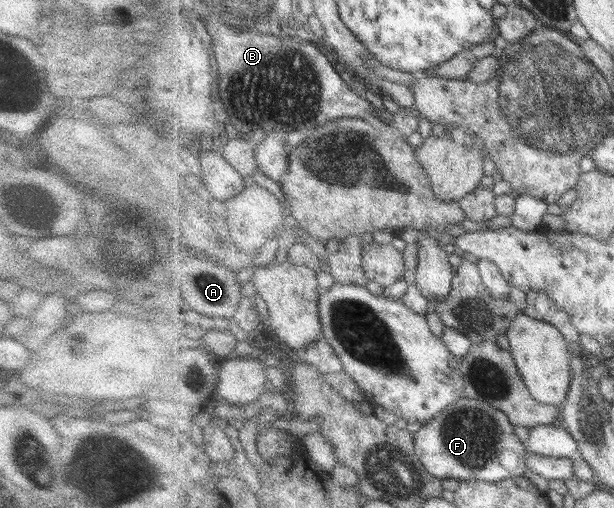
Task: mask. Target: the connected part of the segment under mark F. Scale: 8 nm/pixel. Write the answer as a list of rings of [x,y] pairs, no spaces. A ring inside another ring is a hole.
[[[461,398],[439,416],[425,423],[414,433],[416,455],[425,470],[437,477],[456,481],[487,481],[497,483],[525,474],[525,443],[515,434],[514,424],[501,409],[482,400]]]

